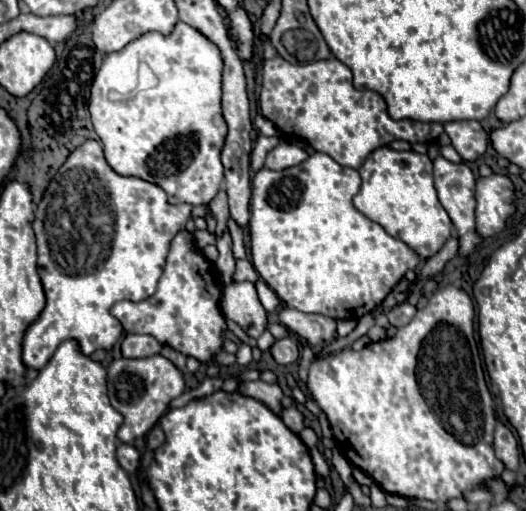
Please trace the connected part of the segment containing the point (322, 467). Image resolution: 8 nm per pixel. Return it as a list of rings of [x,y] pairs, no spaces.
[[[317,444],[311,446],[311,458],[313,458],[313,464],[315,464],[315,472],[317,472],[319,476],[323,476],[323,478],[329,478],[331,466],[329,466],[329,462],[321,456],[321,452],[317,450]]]

